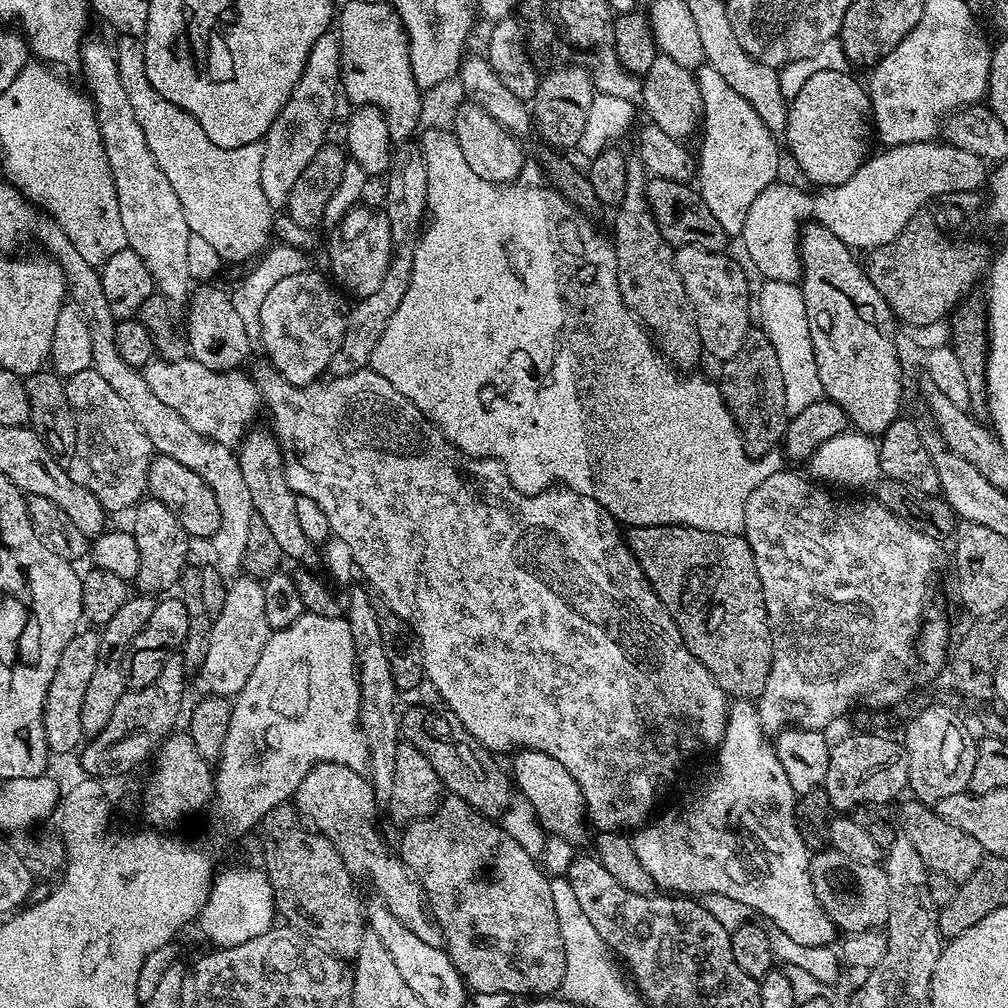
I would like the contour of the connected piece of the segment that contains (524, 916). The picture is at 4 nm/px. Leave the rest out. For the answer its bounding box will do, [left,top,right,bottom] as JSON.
[398,794,566,998]

